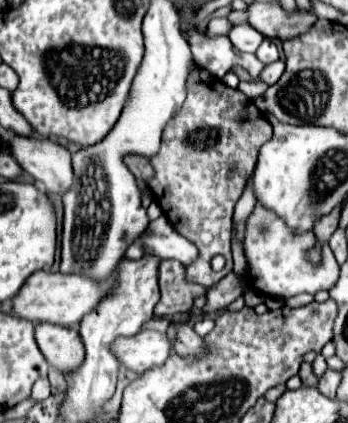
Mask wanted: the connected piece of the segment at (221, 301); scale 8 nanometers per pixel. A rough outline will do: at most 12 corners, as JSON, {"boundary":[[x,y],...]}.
{"boundary":[[230,272],[207,290],[203,314],[227,308],[243,288]]}

